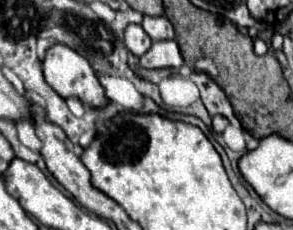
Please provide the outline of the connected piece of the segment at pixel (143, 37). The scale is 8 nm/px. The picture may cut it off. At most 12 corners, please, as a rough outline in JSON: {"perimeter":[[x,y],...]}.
{"perimeter":[[129,24],[125,46],[135,56],[143,56],[151,38],[141,24]]}

